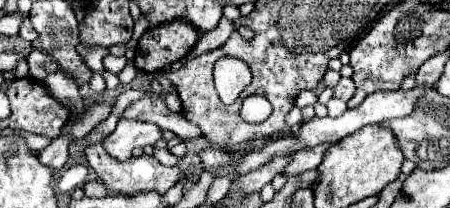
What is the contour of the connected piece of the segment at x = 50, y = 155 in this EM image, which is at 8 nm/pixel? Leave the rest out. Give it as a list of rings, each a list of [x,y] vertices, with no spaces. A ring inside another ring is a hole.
[[[63,131],[59,137],[55,137],[55,139],[39,153],[41,163],[45,163],[45,165],[49,165],[51,169],[55,169],[55,173],[61,171],[63,165],[65,165],[65,161],[67,161],[67,157],[69,157],[69,145],[71,145],[71,141],[73,141],[71,135],[69,135],[67,131]]]

